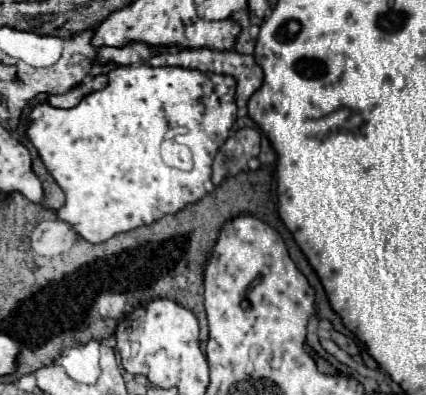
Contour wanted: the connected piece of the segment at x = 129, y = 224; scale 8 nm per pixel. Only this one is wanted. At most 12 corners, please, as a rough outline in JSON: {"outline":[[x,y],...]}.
{"outline":[[128,65],[76,107],[36,105],[28,139],[90,243],[206,195],[160,143],[214,143],[236,81]]}

